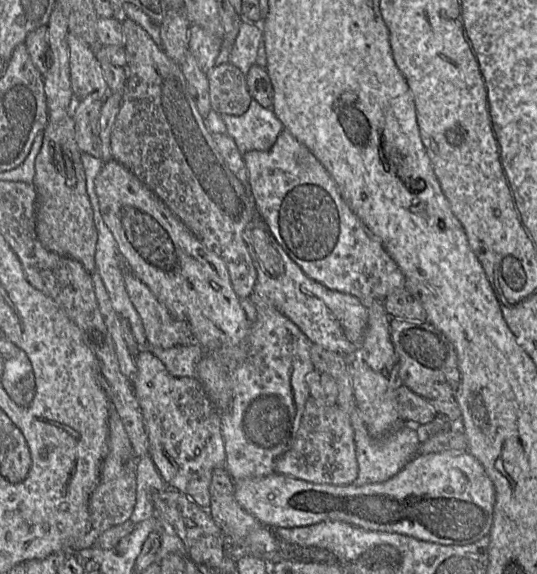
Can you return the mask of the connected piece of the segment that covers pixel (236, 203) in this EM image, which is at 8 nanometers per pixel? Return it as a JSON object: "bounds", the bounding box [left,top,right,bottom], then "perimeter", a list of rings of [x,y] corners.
{"bounds":[111,18,257,299],"perimeter":[[[125,18],[122,30],[128,77],[111,132],[112,158],[130,170],[208,250],[224,261],[236,295],[240,299],[249,297],[257,277],[243,240],[245,227],[256,215],[250,184],[246,189],[226,164],[189,92],[180,65],[135,21]]]}

